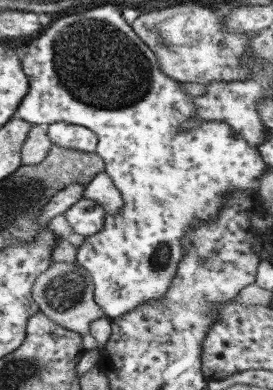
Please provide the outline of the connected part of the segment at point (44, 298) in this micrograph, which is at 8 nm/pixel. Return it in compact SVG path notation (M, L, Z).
M52 262L51 266L37 276L33 284L32 296L39 305L40 311L55 324L79 333L91 332L91 324L97 318L103 318L104 313L94 300L94 285L87 269L77 263Z

